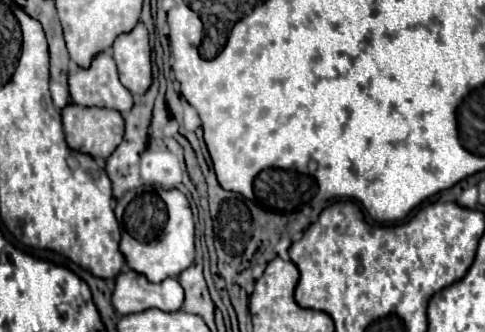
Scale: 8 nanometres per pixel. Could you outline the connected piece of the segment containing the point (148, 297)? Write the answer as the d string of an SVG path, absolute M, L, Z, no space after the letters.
M124 269L116 277L112 303L120 315L140 313L152 307L162 311L178 311L184 303L184 289L174 277L168 277L162 283L152 283L144 275Z

